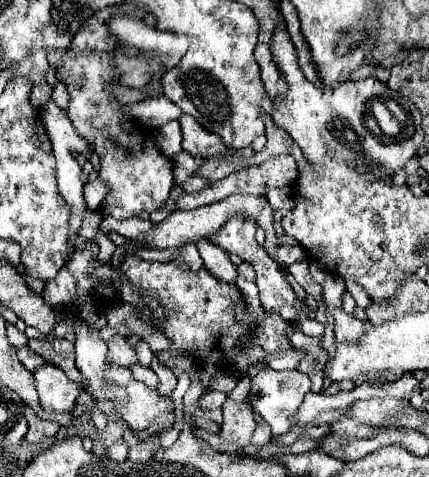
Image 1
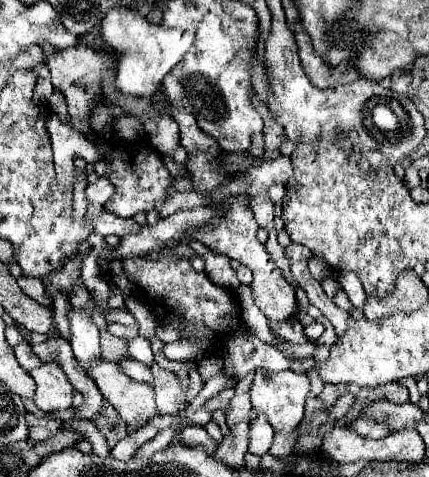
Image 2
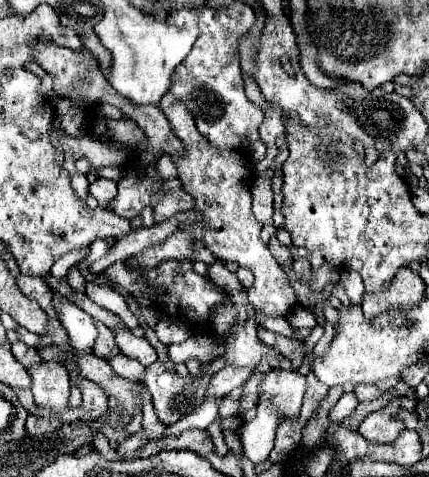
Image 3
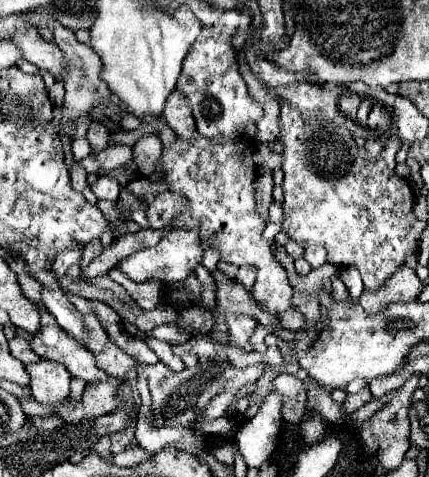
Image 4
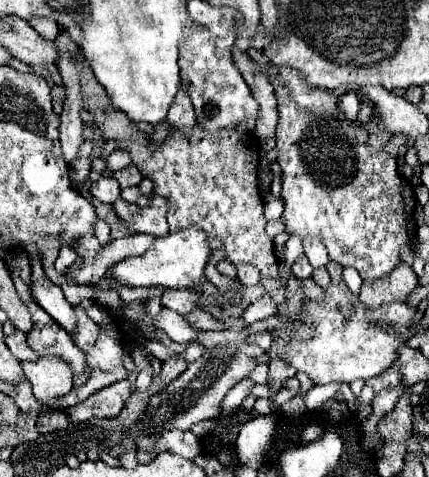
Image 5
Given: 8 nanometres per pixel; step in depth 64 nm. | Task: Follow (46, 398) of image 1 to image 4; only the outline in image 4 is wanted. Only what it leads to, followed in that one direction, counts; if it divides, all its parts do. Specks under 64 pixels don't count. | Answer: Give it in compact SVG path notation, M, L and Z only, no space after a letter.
M40 360L36 364L28 364L26 372L30 374L30 390L32 396L46 406L58 406L66 402L70 394L70 372L60 362Z

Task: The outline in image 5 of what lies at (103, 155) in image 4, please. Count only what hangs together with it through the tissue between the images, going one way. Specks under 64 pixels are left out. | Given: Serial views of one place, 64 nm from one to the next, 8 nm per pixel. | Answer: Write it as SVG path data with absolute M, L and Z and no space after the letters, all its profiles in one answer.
M114 150L108 158L106 158L106 166L114 172L114 170L122 170L126 166L130 166L130 156L128 152L122 152L122 150Z

